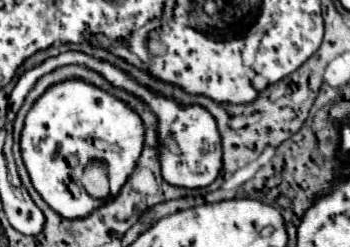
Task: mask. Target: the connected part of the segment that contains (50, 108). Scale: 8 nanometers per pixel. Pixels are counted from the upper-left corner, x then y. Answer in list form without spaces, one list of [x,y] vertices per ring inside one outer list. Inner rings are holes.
[[[67,80],[51,86],[29,110],[21,132],[21,154],[35,190],[57,214],[69,220],[91,214],[103,202],[91,198],[83,186],[79,186],[81,192],[73,196],[67,190],[67,184],[71,180],[77,180],[79,184],[79,176],[83,174],[85,166],[91,164],[93,160],[101,160],[105,162],[107,168],[111,196],[117,196],[121,186],[129,178],[129,172],[133,172],[137,164],[141,144],[143,144],[141,118],[111,94],[83,80]],[[71,154],[75,154],[79,160],[75,168],[71,168],[65,160]]]

